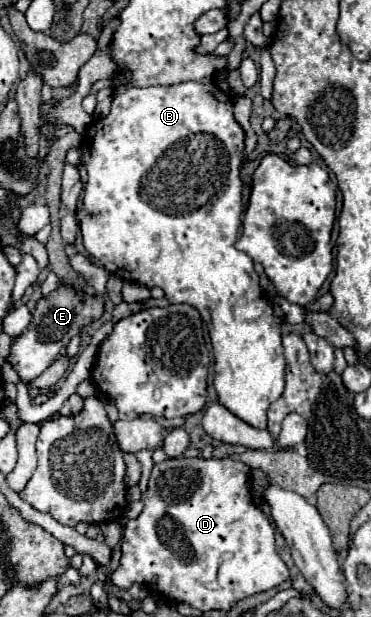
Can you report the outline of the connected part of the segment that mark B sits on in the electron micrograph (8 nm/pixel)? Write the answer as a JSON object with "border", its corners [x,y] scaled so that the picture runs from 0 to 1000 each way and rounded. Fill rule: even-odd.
{"border":[[[496,131],[496,135],[474,135],[474,138],[447,138],[447,141],[345,141],[340,147],[313,151],[307,164],[302,164],[296,186],[286,186],[280,193],[259,193],[237,206],[237,212],[232,212],[237,219],[226,219],[221,264],[237,277],[237,293],[226,303],[221,342],[210,342],[210,355],[216,355],[216,374],[221,374],[232,407],[248,417],[259,417],[296,442],[318,446],[334,455],[361,455],[361,459],[394,462],[399,468],[437,465],[447,475],[447,485],[458,485],[458,491],[507,491],[539,504],[550,524],[561,527],[561,543],[566,543],[566,556],[571,556],[571,569],[577,569],[577,585],[582,585],[577,588],[577,630],[588,637],[588,650],[609,663],[620,663],[636,676],[658,679],[668,689],[717,695],[717,666],[765,634],[765,566],[755,556],[760,517],[749,517],[749,514],[739,517],[733,498],[706,481],[706,468],[695,462],[695,446],[679,433],[679,420],[663,410],[636,407],[636,400],[631,400],[631,394],[642,387],[642,371],[652,361],[652,345],[658,345],[652,293],[647,293],[647,271],[658,261],[658,248],[652,248],[658,245],[658,209],[636,199],[625,180],[631,180],[625,157],[615,151],[604,151],[577,135]],[[631,248],[642,251],[642,274],[631,274],[636,267],[625,267],[625,258],[620,258]]]}

